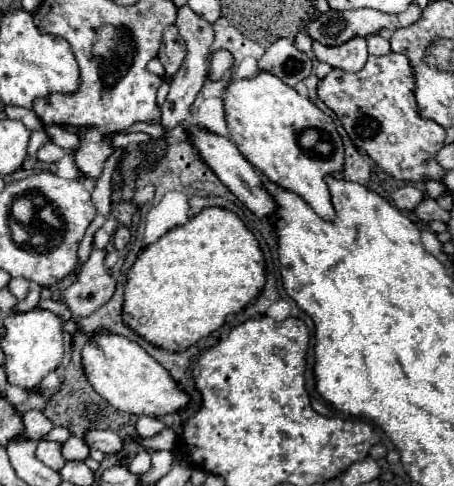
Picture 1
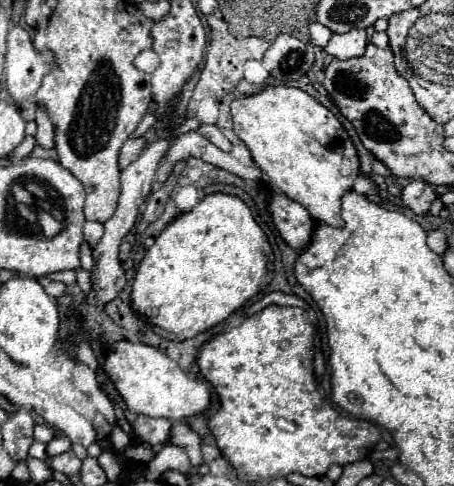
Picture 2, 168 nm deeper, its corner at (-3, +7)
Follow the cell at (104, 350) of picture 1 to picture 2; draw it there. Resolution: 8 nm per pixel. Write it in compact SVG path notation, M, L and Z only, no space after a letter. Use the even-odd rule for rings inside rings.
M127 339L111 343L103 361L103 371L113 381L129 411L137 415L165 417L175 421L199 415L209 407L207 387L195 379L189 379L171 357L147 343L131 343Z

